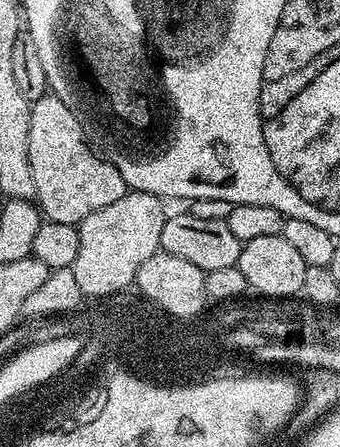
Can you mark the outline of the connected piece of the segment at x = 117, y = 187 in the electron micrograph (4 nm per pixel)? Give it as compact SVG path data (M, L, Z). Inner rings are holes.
M46 93L40 99L32 100L29 109L29 164L31 181L35 181L35 202L44 218L51 223L79 225L91 213L119 201L127 193L126 176L115 169L115 165L100 154L93 155L94 148L88 138L81 139L82 124L73 110L62 99L52 93Z

